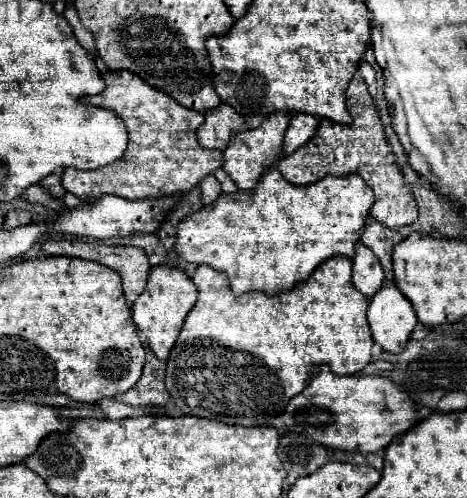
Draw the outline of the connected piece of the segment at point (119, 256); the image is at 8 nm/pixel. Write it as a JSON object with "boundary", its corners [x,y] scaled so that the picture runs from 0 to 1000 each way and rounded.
{"boundary":[[[116,476],[116,480],[94,484],[90,500],[94,500],[99,512],[141,512],[141,516],[171,516],[171,520],[188,520],[188,524],[210,524],[210,528],[218,528],[218,532],[253,544],[257,556],[261,556],[266,596],[270,596],[274,612],[287,608],[291,596],[308,584],[313,564],[317,564],[317,552],[321,552],[321,540],[325,540],[321,528],[317,528],[317,512],[313,512],[308,500],[300,500],[300,496],[261,496],[261,492],[227,496],[227,492],[210,492],[210,488],[180,488],[180,484]]]}

